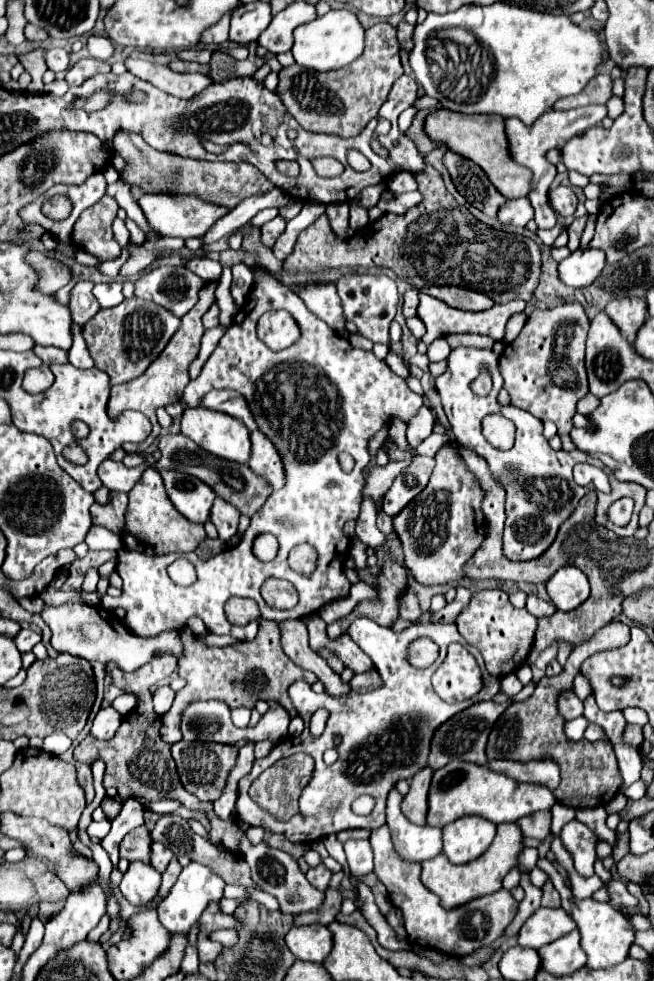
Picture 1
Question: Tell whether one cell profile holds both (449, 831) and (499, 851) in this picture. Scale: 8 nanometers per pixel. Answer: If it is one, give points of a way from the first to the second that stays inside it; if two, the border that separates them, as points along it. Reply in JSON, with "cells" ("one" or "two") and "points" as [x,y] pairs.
{"cells":"two","points":[[442,853],[448,857],[452,864],[468,865],[468,862],[476,861],[476,858],[480,858],[492,845],[497,834],[497,825]]}

